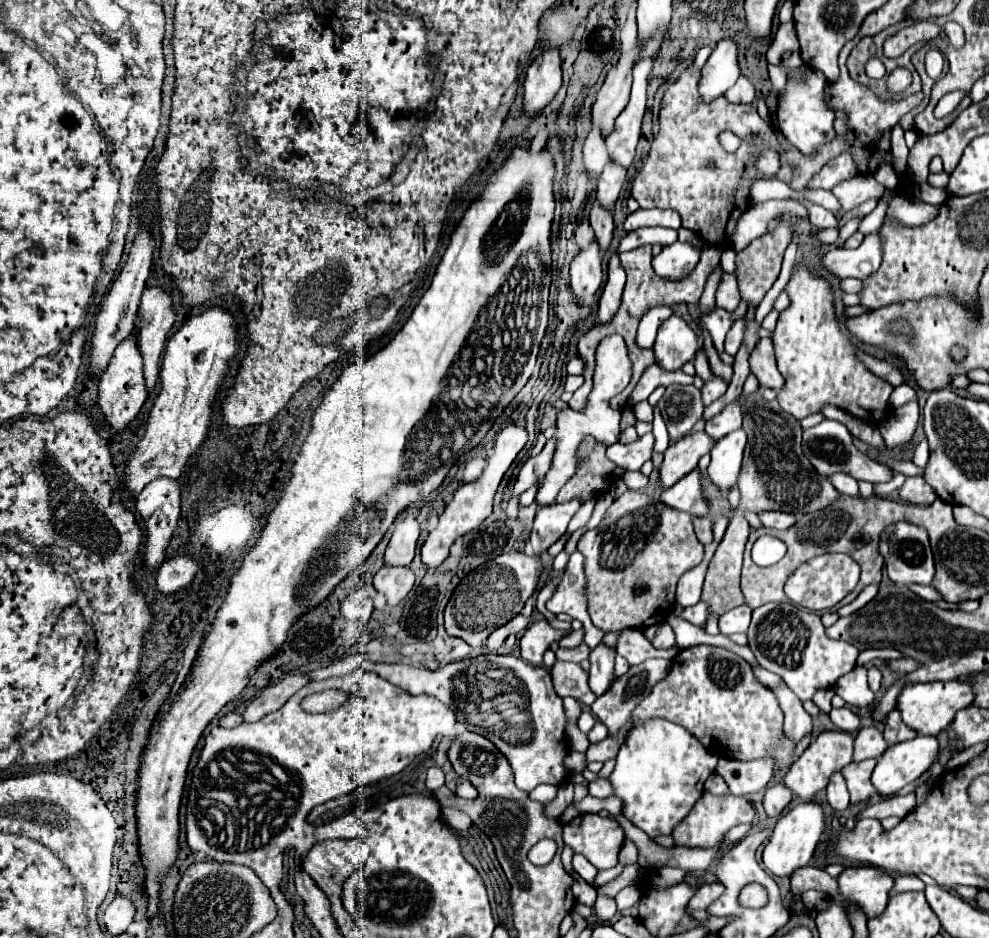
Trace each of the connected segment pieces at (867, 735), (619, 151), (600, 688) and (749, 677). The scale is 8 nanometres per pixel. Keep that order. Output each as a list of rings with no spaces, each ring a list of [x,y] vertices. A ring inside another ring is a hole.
[[[862,727],[854,739],[854,761],[880,757],[888,749],[888,741],[876,727]]]
[[[658,49],[650,57],[642,57],[632,67],[632,93],[624,111],[616,119],[614,131],[606,137],[606,145],[610,151],[610,159],[618,161],[624,167],[630,167],[634,159],[634,149],[640,139],[640,125],[646,113],[646,89],[652,65],[656,61]]]
[[[602,643],[594,647],[590,653],[590,689],[596,697],[604,695],[610,689],[612,681],[616,679],[614,657],[616,657],[616,651]]]
[[[694,645],[682,649],[672,659],[672,667],[666,679],[654,685],[650,697],[646,697],[646,701],[642,701],[632,711],[628,723],[616,735],[608,735],[604,741],[592,743],[588,747],[586,765],[592,761],[604,763],[608,759],[616,759],[620,745],[626,741],[626,735],[638,723],[656,717],[682,725],[716,755],[738,761],[772,755],[776,759],[776,769],[788,769],[792,765],[794,743],[786,739],[782,731],[784,715],[774,693],[754,677],[750,663],[724,647]]]

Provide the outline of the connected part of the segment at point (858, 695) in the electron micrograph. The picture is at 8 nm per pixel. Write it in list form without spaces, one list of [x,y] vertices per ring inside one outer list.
[[[854,667],[842,679],[838,679],[834,691],[854,707],[870,707],[874,703],[874,693],[868,687],[866,667]]]

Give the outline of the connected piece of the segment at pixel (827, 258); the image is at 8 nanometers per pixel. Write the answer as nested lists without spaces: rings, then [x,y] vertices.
[[[874,231],[866,235],[858,249],[832,249],[824,255],[824,265],[838,277],[866,279],[878,271],[882,263],[882,235]]]

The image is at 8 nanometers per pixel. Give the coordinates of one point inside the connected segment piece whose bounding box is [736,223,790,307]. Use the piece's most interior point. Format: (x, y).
(758, 265)

